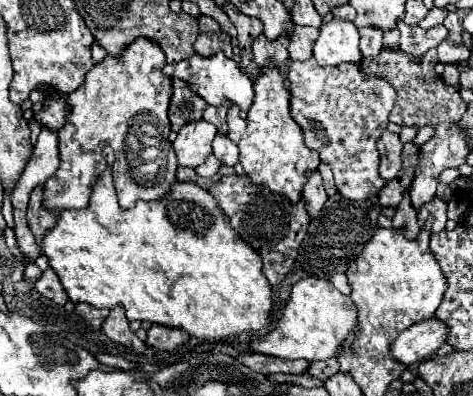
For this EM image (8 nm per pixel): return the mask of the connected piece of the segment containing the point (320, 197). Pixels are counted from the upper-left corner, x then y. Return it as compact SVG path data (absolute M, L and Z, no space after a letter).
M309 173L307 183L303 187L303 199L305 199L305 209L311 215L311 219L315 219L321 213L321 207L327 201L325 189L323 189L323 181L319 173Z

